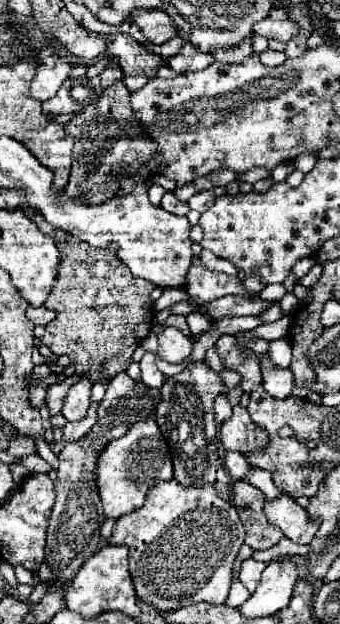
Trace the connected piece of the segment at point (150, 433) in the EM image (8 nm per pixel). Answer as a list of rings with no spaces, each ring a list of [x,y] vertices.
[[[150,417],[148,421],[136,423],[134,427],[130,427],[130,431],[124,437],[112,441],[98,459],[96,475],[98,475],[98,491],[104,503],[106,517],[118,519],[130,511],[140,509],[144,505],[146,491],[154,487],[148,485],[150,481],[160,481],[160,479],[168,481],[174,477],[170,449],[168,443],[164,443],[164,437],[156,421]]]

